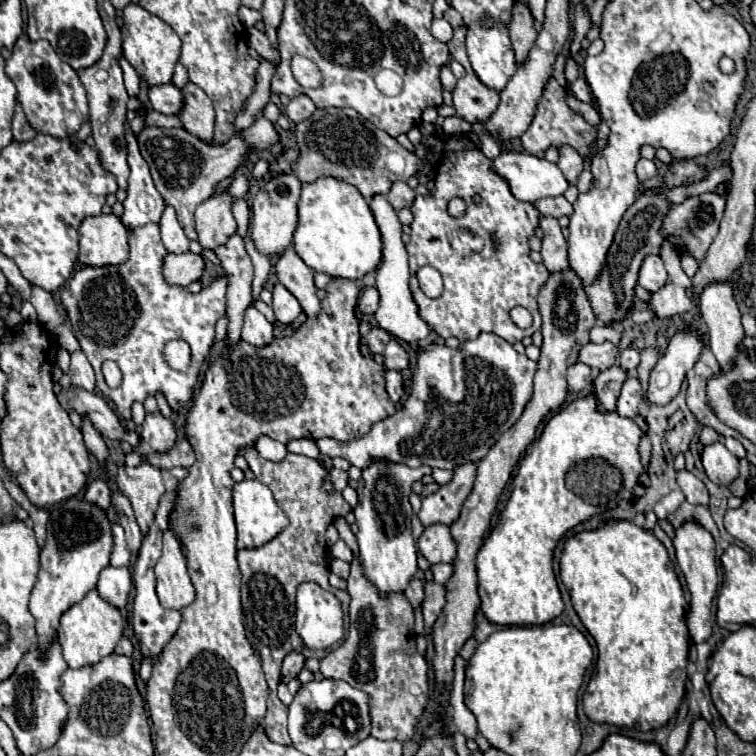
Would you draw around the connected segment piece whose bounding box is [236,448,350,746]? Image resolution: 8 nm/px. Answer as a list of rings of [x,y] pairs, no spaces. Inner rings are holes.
[[[248,448],[246,454],[244,454],[250,470],[254,472],[254,476],[266,484],[278,506],[284,510],[284,514],[290,518],[290,524],[286,526],[286,530],[282,530],[274,540],[270,540],[268,544],[264,546],[258,546],[258,548],[252,548],[252,550],[238,550],[238,564],[240,564],[240,572],[242,572],[242,610],[244,610],[244,628],[246,628],[246,634],[248,634],[248,642],[252,644],[252,648],[260,654],[262,658],[262,668],[264,668],[264,674],[266,674],[266,682],[268,682],[268,688],[270,688],[270,698],[268,698],[268,714],[262,722],[264,726],[264,732],[266,736],[276,742],[276,744],[284,744],[288,746],[290,740],[288,740],[288,730],[286,730],[286,722],[288,722],[288,706],[284,706],[278,696],[276,696],[276,686],[280,682],[280,666],[282,666],[282,660],[286,654],[290,652],[300,652],[304,654],[306,658],[317,657],[322,659],[324,657],[324,650],[312,650],[300,644],[300,638],[296,636],[296,626],[294,626],[294,614],[296,614],[296,588],[298,584],[302,584],[304,580],[316,580],[322,588],[330,590],[332,594],[336,594],[338,598],[342,598],[342,608],[344,608],[344,620],[345,620],[345,635],[348,633],[349,628],[349,604],[350,596],[346,590],[336,590],[328,584],[328,546],[324,542],[324,532],[326,528],[330,526],[330,522],[334,522],[336,516],[346,516],[350,512],[350,506],[346,504],[346,500],[342,498],[342,490],[346,488],[348,484],[348,472],[344,470],[332,470],[332,472],[326,472],[318,460],[314,458],[308,458],[308,456],[298,456],[298,454],[286,454],[286,458],[282,462],[270,462],[270,460],[264,460],[256,448]],[[324,478],[332,478],[334,482],[334,492],[328,496],[324,490],[322,490],[322,480]]]

